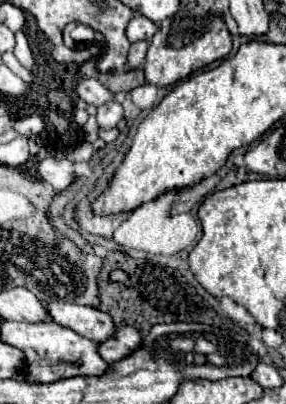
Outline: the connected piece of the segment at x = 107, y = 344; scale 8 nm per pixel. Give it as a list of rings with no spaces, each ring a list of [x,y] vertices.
[[[123,326],[117,328],[117,332],[113,332],[109,340],[99,342],[97,352],[101,352],[101,358],[111,364],[125,358],[131,350],[139,346],[139,342],[141,342],[141,334],[133,326]]]

